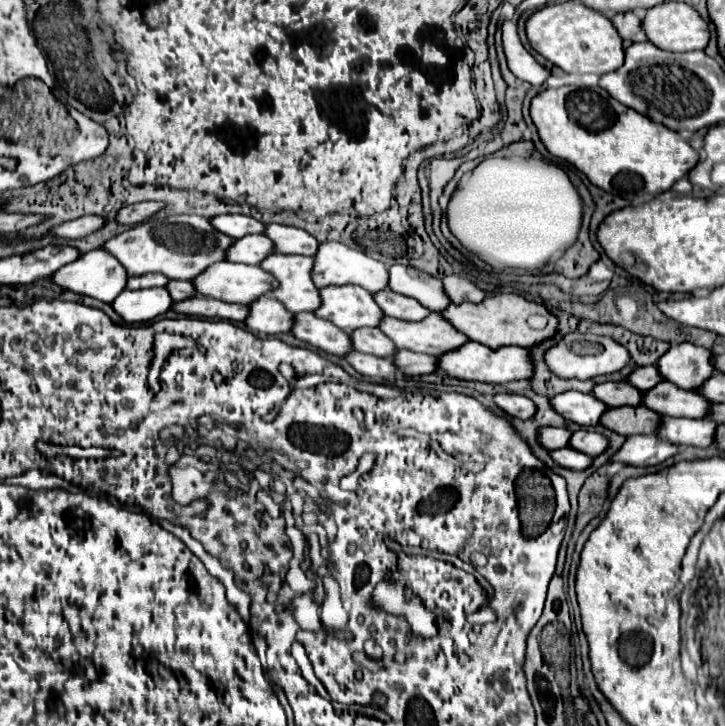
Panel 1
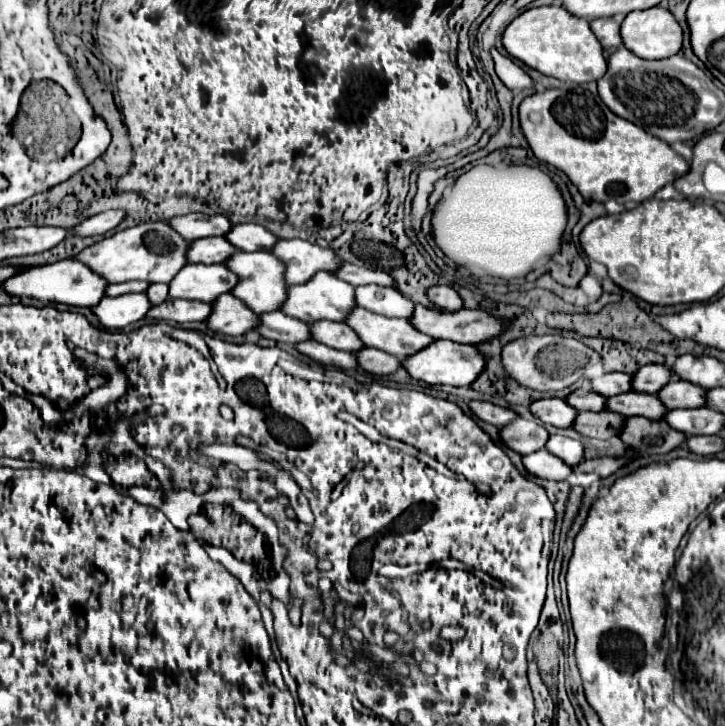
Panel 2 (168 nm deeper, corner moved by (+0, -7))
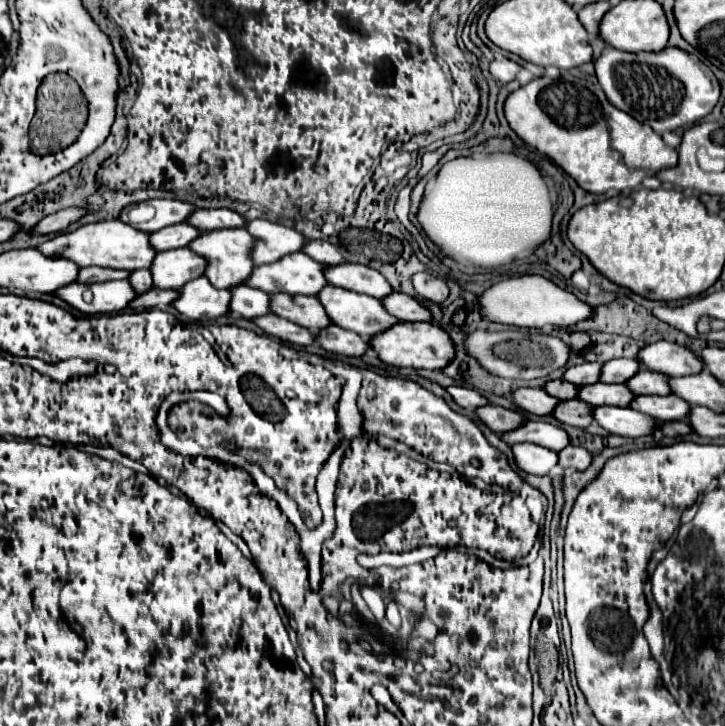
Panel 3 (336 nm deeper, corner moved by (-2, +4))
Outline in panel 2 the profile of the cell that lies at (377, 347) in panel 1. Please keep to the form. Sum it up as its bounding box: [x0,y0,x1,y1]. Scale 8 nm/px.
[311,321,365,353]

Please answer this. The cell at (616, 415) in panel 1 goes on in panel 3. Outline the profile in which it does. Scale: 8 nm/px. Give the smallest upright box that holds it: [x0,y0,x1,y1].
[551,398,593,428]

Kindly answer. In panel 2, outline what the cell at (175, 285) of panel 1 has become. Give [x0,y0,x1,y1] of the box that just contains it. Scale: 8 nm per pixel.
[147,283,169,305]

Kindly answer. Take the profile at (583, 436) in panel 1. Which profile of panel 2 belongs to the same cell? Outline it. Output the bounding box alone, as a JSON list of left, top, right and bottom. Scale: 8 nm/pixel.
[545,435,585,467]

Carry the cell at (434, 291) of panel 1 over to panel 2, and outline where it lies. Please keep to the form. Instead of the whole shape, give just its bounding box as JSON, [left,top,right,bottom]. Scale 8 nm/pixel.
[337,263,395,289]

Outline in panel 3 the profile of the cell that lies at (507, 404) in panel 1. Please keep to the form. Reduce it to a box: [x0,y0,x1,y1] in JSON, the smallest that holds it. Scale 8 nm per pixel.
[445,386,489,410]

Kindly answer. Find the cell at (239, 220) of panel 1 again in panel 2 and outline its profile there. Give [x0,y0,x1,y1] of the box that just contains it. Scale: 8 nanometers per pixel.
[171,213,231,239]

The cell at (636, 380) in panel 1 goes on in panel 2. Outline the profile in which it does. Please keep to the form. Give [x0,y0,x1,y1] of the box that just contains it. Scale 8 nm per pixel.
[591,373,631,397]

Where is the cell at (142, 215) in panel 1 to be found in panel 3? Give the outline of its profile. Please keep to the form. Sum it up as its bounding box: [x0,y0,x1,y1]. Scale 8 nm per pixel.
[31,208,87,234]

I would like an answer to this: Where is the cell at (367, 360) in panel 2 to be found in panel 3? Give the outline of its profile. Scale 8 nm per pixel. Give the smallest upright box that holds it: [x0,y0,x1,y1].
[315,326,369,356]

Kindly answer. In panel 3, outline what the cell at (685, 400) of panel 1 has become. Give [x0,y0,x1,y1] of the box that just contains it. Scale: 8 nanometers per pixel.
[577,382,635,406]

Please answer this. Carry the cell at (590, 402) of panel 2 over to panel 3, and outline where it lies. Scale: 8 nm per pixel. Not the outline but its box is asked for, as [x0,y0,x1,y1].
[545,380,577,400]

